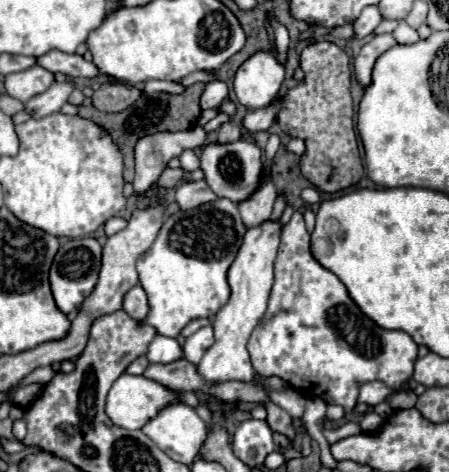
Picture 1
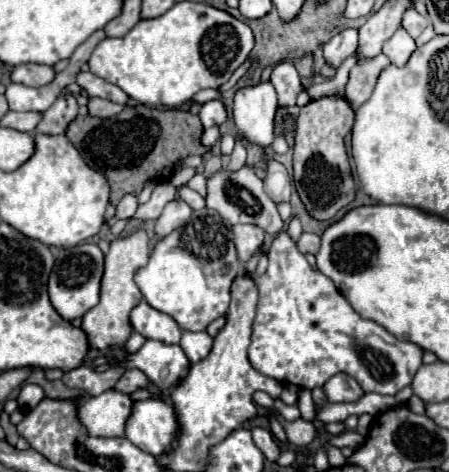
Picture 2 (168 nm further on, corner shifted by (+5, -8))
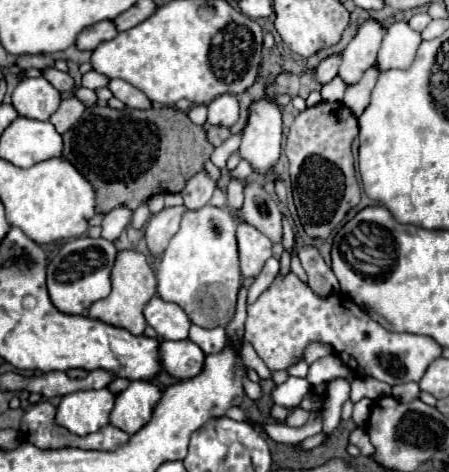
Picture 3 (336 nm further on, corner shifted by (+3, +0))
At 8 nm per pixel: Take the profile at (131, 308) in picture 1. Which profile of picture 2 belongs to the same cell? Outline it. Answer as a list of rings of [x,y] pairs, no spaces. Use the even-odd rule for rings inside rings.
[[[141,300],[131,310],[131,328],[145,338],[161,340],[165,344],[179,344],[179,340],[181,340],[181,330],[175,324],[175,320],[171,316],[161,314],[159,310],[151,308],[145,300]]]

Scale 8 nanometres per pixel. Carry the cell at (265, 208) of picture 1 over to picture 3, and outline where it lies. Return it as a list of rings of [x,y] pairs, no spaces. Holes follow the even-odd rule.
[[[239,224],[237,228],[239,260],[243,278],[257,278],[265,260],[271,258],[271,240],[249,224]]]

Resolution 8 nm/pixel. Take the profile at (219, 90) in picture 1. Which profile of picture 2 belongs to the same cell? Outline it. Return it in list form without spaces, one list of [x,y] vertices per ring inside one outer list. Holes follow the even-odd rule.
[[[209,100],[209,102],[201,104],[199,118],[201,118],[201,124],[203,124],[205,128],[209,128],[209,126],[219,126],[219,124],[225,122],[227,112],[225,112],[225,106],[223,106],[219,100]]]

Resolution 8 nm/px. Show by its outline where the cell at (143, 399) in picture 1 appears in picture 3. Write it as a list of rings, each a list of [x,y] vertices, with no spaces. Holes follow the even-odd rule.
[[[107,388],[77,390],[65,394],[57,406],[57,426],[67,428],[71,434],[87,436],[109,424],[109,412],[115,404],[115,394]]]

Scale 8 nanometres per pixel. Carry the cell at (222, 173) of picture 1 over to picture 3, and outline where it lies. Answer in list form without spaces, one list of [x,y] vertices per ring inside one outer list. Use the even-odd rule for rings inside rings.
[[[257,182],[245,184],[245,202],[237,216],[245,218],[251,226],[263,232],[273,244],[283,240],[283,220],[277,204]]]

